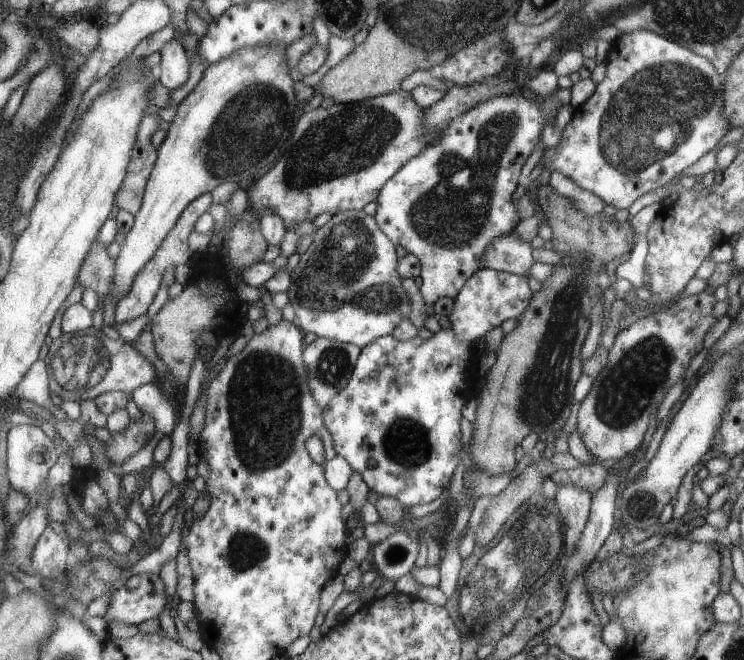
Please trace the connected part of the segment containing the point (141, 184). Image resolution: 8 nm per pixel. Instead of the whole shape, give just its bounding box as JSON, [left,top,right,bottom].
[115,110,158,215]

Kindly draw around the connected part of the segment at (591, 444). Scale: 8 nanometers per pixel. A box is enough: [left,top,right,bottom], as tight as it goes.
[576,291,717,461]

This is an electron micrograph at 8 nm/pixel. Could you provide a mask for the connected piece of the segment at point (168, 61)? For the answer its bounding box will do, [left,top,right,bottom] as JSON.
[156,37,189,90]

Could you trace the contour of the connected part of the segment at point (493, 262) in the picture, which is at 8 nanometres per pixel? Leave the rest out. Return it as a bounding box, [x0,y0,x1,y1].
[482,232,533,276]

